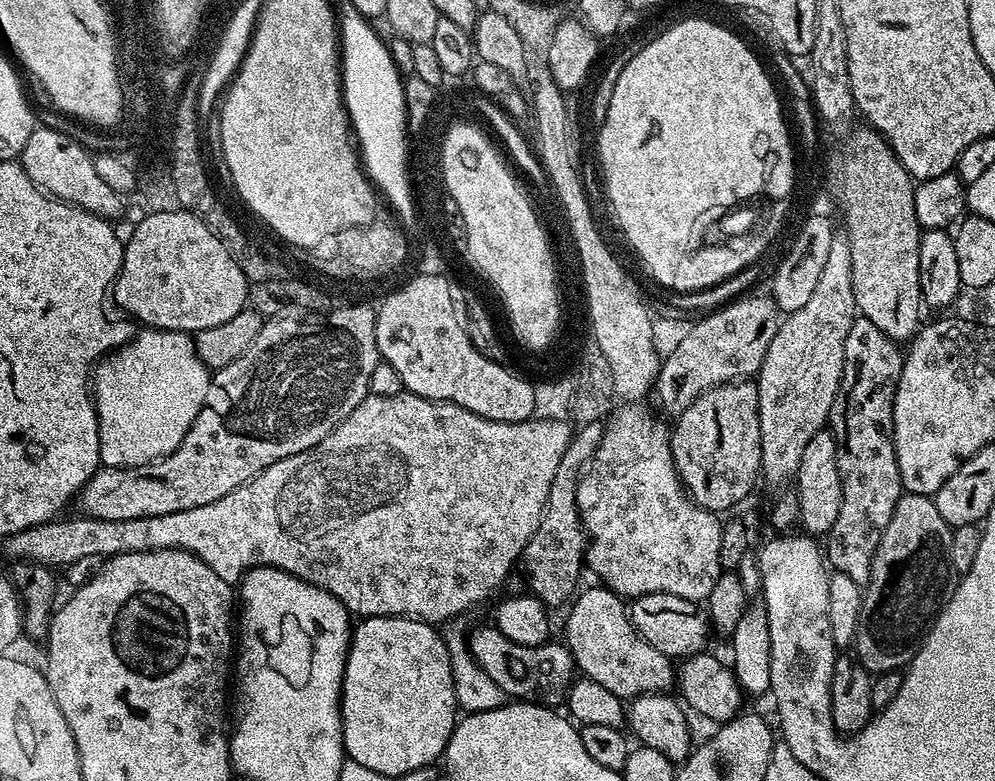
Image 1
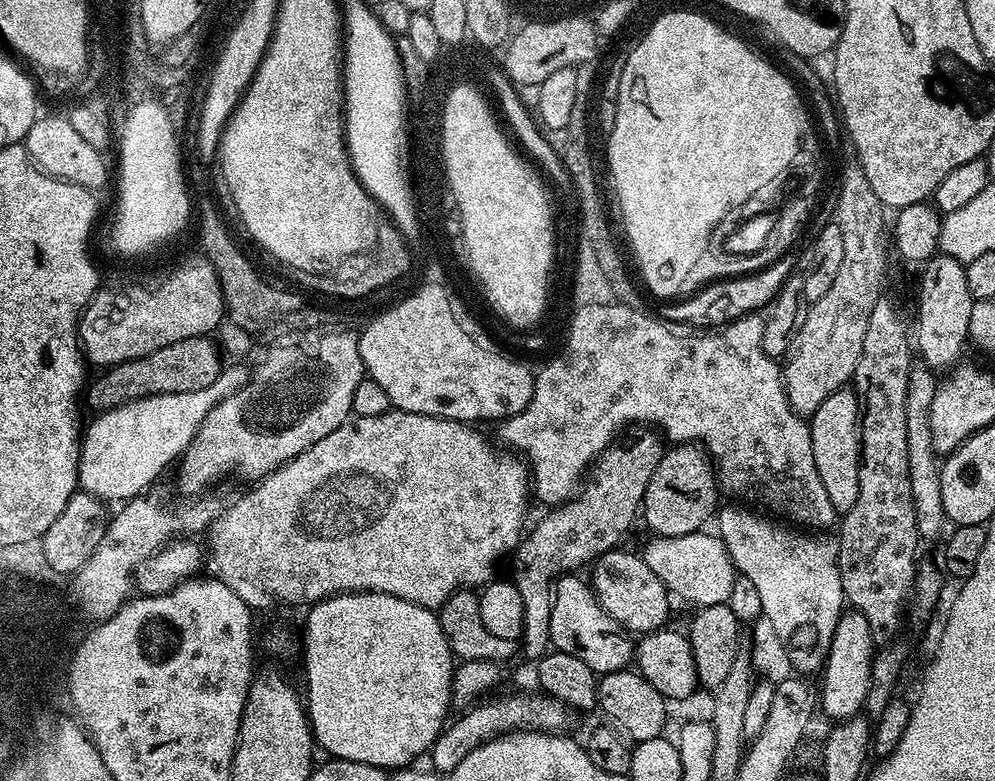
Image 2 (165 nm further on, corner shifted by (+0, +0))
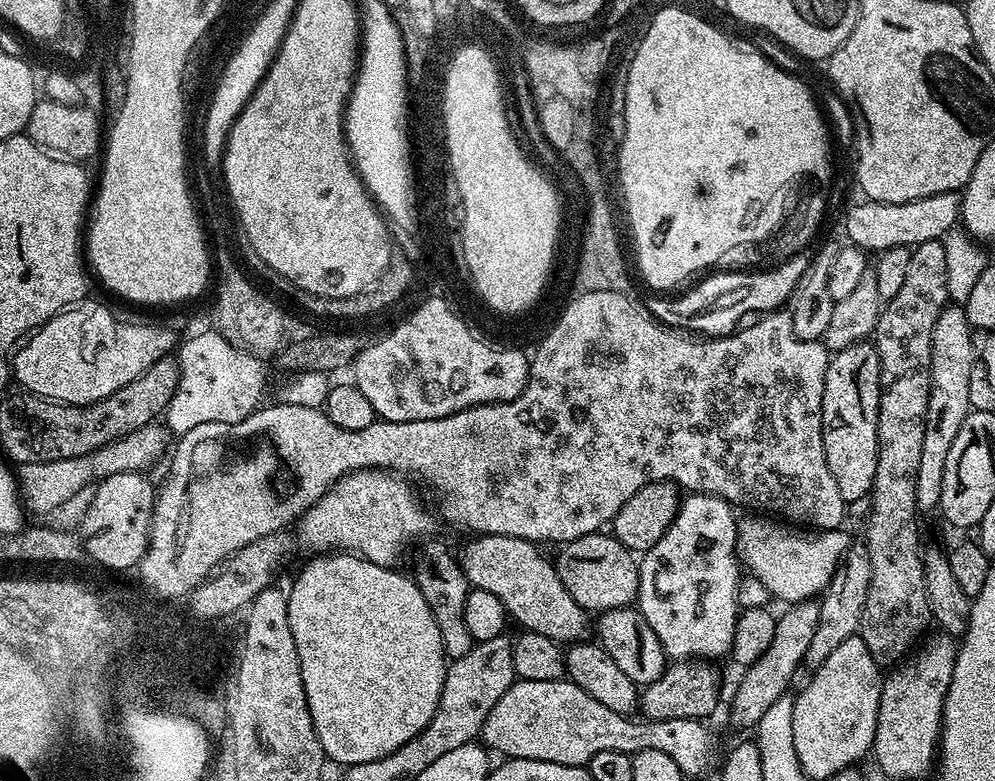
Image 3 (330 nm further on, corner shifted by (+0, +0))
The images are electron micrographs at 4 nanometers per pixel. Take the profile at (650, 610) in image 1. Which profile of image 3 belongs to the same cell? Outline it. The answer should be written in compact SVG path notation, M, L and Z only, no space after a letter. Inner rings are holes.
M607 531L574 538L557 552L560 553L554 556L554 563L558 578L562 578L562 586L570 590L570 598L574 598L574 602L578 602L585 612L599 614L606 610L626 608L637 599L636 591L640 585L637 557Z

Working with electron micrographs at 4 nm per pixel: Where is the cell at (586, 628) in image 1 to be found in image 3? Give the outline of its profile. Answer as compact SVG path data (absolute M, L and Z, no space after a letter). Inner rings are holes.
M483 534L472 538L464 548L464 556L459 557L469 585L478 590L487 590L489 594L498 594L502 606L508 611L513 621L517 620L521 629L538 634L546 634L546 638L555 640L561 646L571 646L583 641L590 632L590 616L574 598L570 598L570 590L562 586L562 578L558 578L555 563L539 552L537 545L530 540L514 538L513 536L486 536Z

